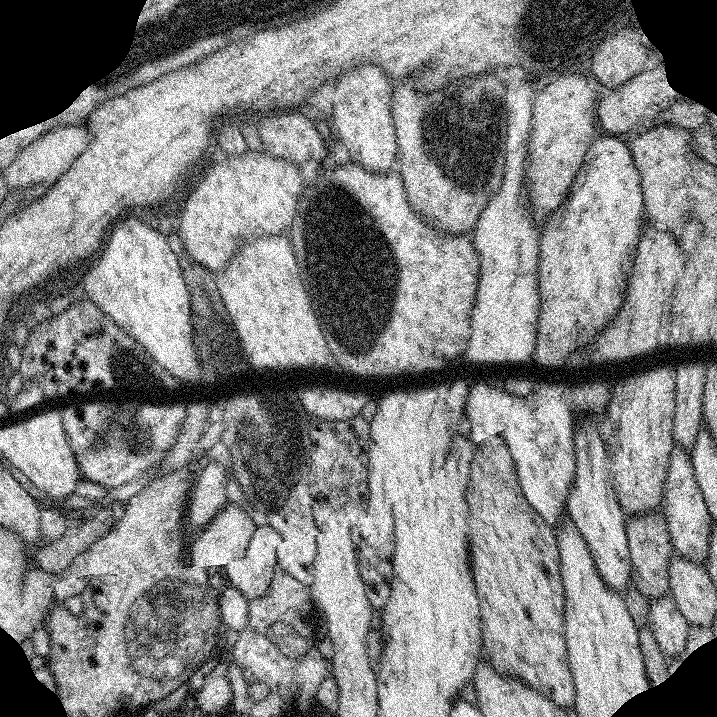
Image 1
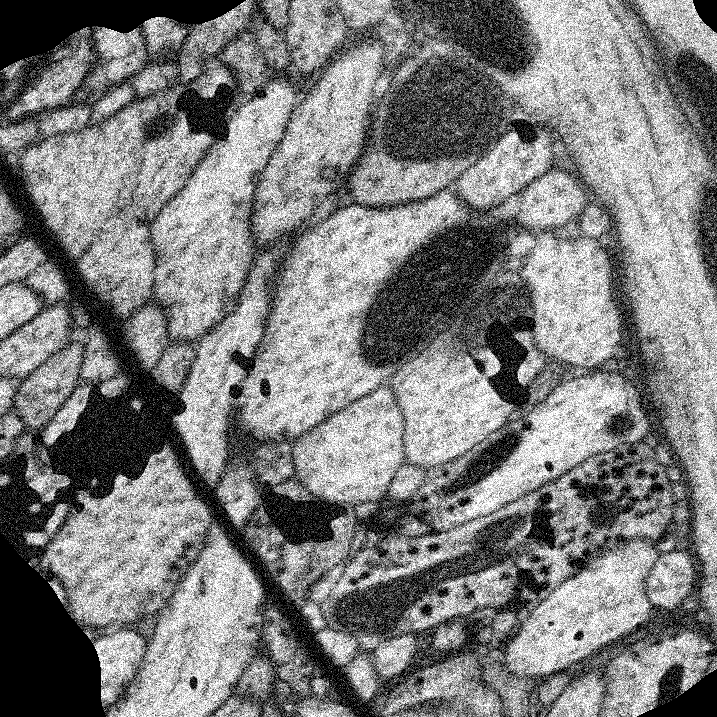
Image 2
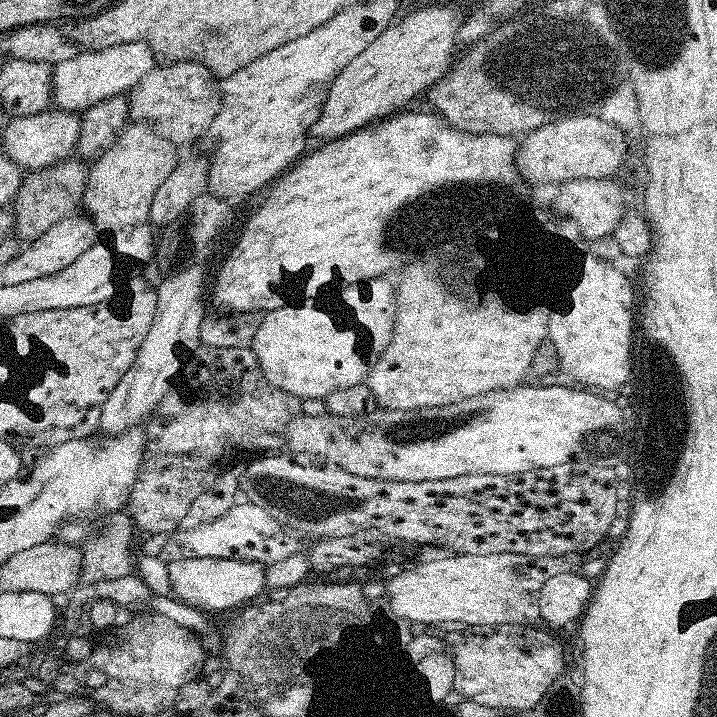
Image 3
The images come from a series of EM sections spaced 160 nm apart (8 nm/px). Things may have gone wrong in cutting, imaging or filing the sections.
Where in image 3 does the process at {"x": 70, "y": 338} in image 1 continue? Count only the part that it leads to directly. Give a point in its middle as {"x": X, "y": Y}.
{"x": 546, "y": 513}

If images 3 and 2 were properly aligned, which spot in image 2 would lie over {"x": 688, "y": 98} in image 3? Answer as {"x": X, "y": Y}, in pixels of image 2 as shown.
{"x": 571, "y": 93}

